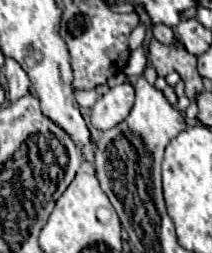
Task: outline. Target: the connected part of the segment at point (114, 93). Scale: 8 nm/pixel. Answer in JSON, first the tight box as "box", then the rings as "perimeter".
{"box":[92,83,134,129],"perimeter":[[[122,83],[104,93],[102,99],[92,107],[92,125],[96,129],[112,129],[120,121],[124,121],[134,105],[134,87],[130,83]]]}

